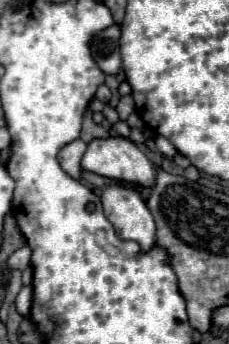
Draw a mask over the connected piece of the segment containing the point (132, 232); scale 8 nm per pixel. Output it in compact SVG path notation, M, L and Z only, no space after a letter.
M108 185L102 191L102 207L120 239L132 239L146 253L156 243L154 217L140 193L128 185Z

